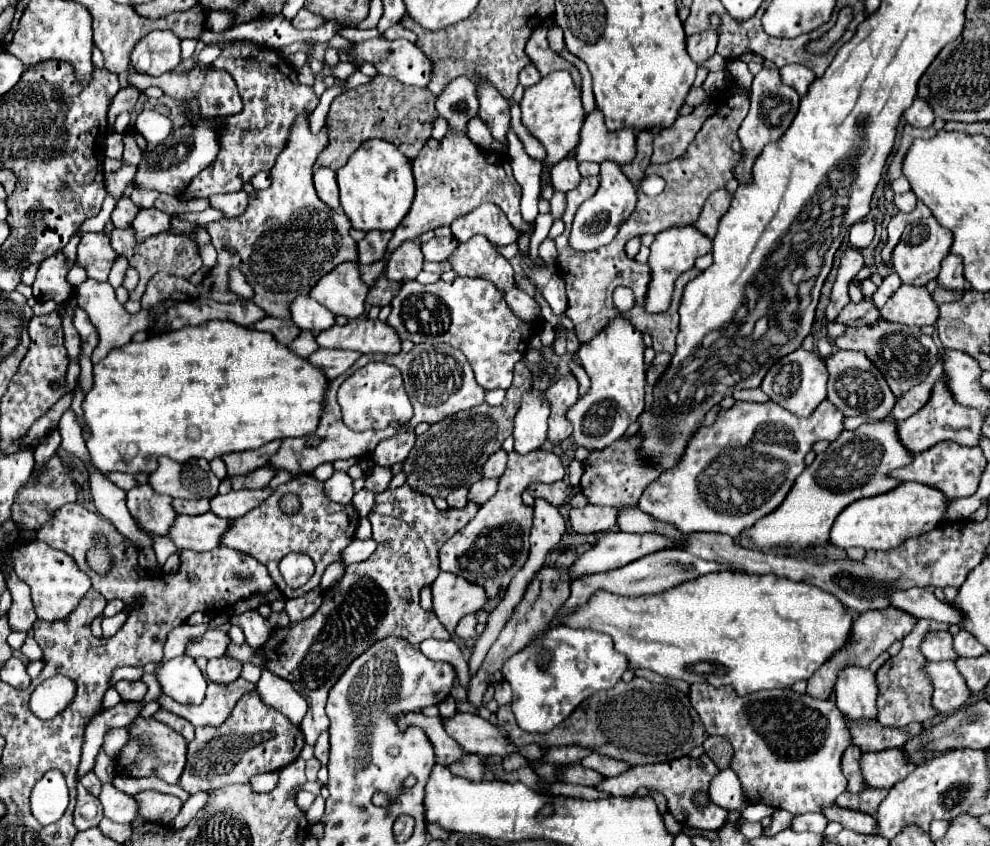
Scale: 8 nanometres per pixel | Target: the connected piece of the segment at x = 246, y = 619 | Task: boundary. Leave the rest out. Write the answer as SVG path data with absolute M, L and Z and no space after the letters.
M246 611L242 615L236 615L236 619L232 623L242 629L246 643L254 649L260 649L272 633L272 625L258 611Z

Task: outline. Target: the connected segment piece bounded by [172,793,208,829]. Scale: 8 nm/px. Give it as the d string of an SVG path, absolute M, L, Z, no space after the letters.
M196 793L196 795L190 795L190 799L182 805L178 817L172 821L172 827L174 829L180 829L184 825L188 825L192 821L192 817L206 805L208 801L208 793Z

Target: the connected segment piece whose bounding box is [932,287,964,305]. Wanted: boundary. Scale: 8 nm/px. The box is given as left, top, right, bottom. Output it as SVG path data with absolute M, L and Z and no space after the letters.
M938 287L932 297L934 301L940 305L940 303L946 303L946 301L954 301L954 299L960 299L964 291L954 291L954 289L944 289L944 287Z

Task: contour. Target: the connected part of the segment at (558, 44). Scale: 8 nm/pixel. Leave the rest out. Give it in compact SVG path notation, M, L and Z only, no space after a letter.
M550 27L548 29L548 43L554 51L562 51L564 49L564 39L562 39L562 29L560 27Z

